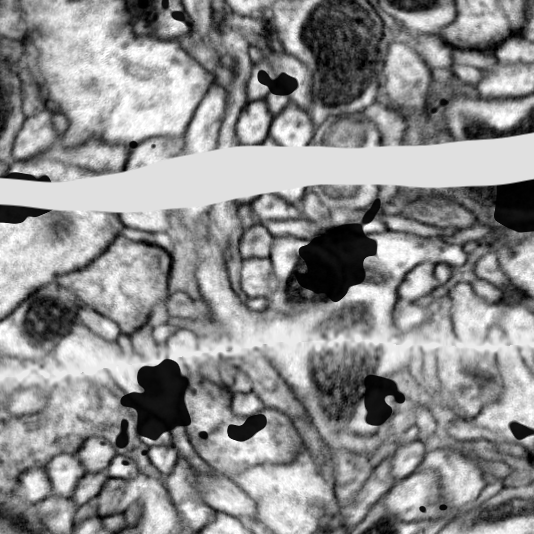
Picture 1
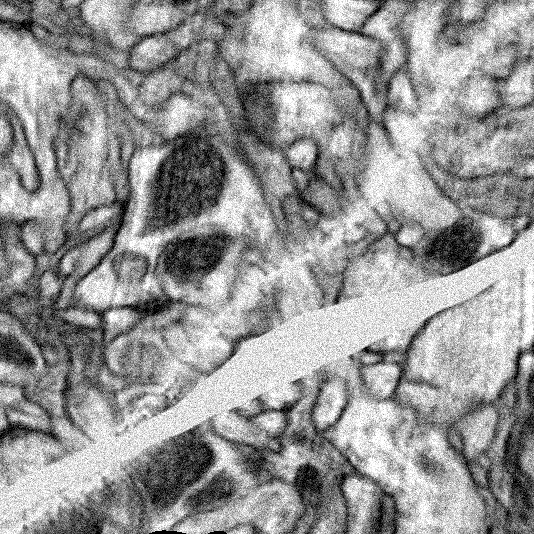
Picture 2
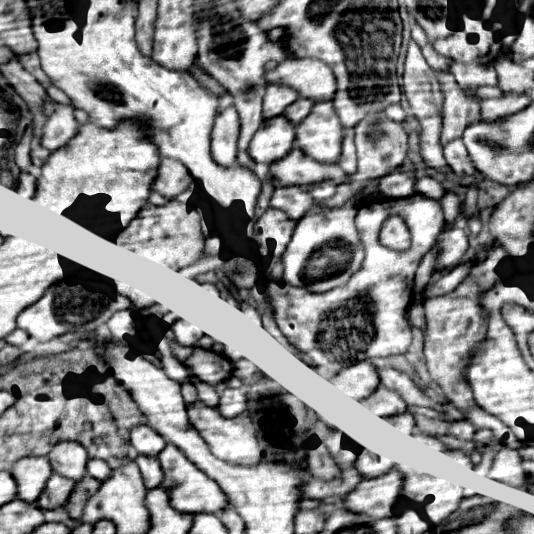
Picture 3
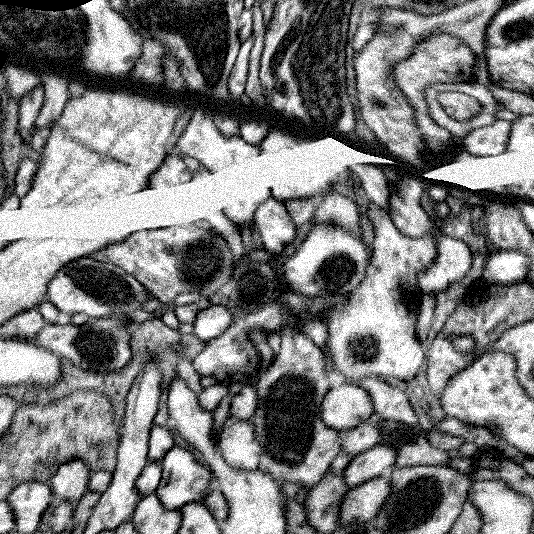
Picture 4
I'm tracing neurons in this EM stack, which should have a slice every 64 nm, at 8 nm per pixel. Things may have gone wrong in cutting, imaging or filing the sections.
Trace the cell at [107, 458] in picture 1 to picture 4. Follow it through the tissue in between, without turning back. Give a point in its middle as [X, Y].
[72, 483]

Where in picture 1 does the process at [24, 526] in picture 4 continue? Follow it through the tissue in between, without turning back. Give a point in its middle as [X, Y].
[66, 471]

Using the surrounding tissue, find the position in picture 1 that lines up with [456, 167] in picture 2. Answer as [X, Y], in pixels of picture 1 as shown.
[92, 394]

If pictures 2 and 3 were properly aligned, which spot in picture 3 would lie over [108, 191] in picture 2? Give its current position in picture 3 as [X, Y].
[431, 313]

